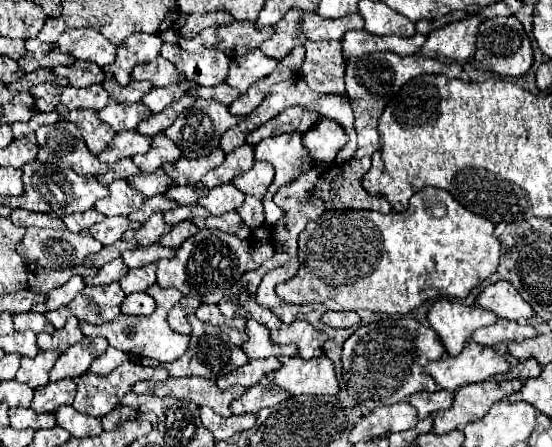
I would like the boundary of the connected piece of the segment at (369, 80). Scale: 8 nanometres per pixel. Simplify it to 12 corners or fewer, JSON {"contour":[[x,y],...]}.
{"contour":[[417,53],[347,61],[345,85],[359,139],[355,157],[379,145],[377,121],[393,87],[443,73],[461,79],[461,65]]}

